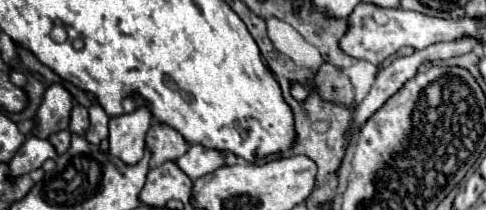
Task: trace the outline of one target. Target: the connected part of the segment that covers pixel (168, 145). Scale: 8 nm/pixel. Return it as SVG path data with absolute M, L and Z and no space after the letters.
M153 123L153 127L147 131L145 147L151 151L149 169L155 169L165 161L175 161L181 155L185 155L189 143L185 143L185 139L169 125Z

